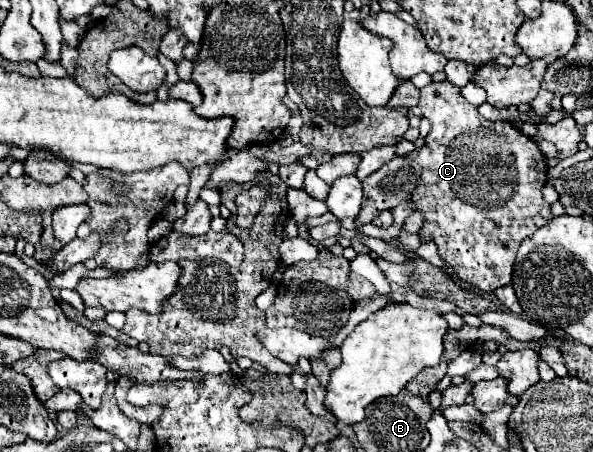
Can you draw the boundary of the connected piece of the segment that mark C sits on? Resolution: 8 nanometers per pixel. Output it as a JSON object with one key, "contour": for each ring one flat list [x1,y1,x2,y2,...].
{"contour":[[446,80,430,82,420,88,420,110,422,116,430,120,432,130,428,132,424,146,410,154,410,158,422,168,416,190,410,194,412,208,424,214,424,224,418,236,422,244,434,242,438,246,440,258,460,280,482,292,494,292,496,288,510,284,512,264,520,242,552,220,550,204,542,198,542,188,548,182,546,158,536,142,518,132,510,122,492,122,480,116,476,106,464,100,460,88]]}

